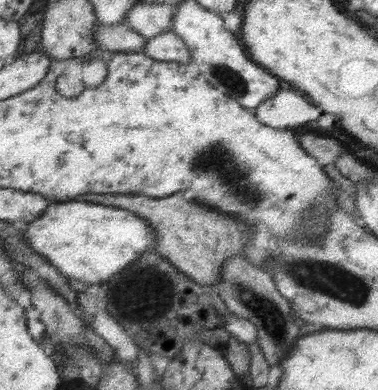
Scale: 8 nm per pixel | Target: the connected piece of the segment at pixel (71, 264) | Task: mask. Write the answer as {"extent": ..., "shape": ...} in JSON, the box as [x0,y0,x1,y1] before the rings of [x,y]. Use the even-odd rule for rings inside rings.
{"extent":[23,198,155,284],"shape":[[[80,198],[65,203],[55,202],[49,208],[43,210],[41,218],[25,224],[23,239],[37,251],[47,257],[51,264],[65,276],[91,284],[105,284],[111,276],[115,276],[131,266],[133,262],[140,260],[145,252],[150,252],[155,244],[155,229],[147,219],[143,219],[130,210],[115,206],[105,206],[92,202],[85,202]]]}

